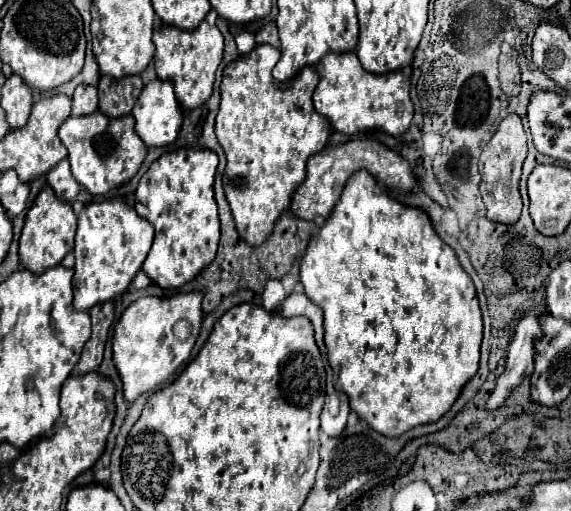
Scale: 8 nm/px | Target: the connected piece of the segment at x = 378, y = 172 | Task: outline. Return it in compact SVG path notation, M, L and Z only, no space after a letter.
M354 139L354 141L340 143L336 147L326 147L308 159L308 175L306 175L306 181L298 187L298 191L294 195L292 211L300 219L316 219L316 217L326 219L332 213L334 205L338 203L340 193L342 193L346 181L350 179L350 175L360 169L366 169L372 177L380 179L390 189L398 189L404 193L420 191L418 175L412 171L410 163L404 157L400 157L396 151L388 149L386 145L382 145L374 139Z

